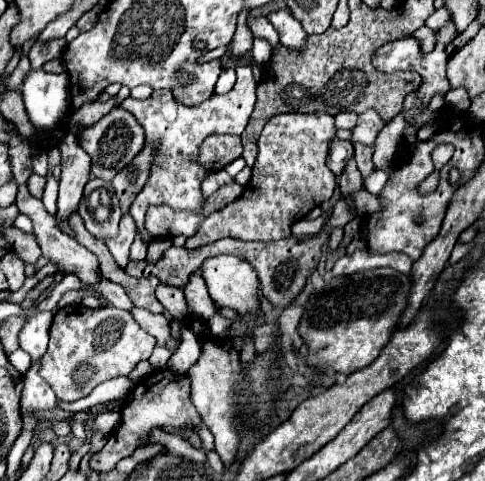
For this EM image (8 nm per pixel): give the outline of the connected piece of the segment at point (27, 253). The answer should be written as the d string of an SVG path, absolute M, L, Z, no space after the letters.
M14 227L14 231L6 231L6 239L14 241L14 253L24 261L24 263L36 263L42 255L38 241L34 235L28 235L20 229Z

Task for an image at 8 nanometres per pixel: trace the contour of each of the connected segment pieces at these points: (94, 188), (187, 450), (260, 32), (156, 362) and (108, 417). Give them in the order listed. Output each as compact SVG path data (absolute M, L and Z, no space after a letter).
M90 179L84 189L84 197L78 209L86 229L98 239L112 239L118 235L120 205L112 183L102 179Z
M153 429L150 441L151 445L160 443L166 447L170 453L176 453L176 455L184 455L184 459L190 459L190 461L202 461L206 463L206 453L202 449L196 449L190 445L188 439L182 437L180 433L167 433L162 429Z
M258 17L258 19L250 21L250 29L252 29L254 37L266 39L266 41L272 45L272 49L276 49L276 45L280 45L278 33L276 33L276 29L274 29L274 27L268 23L268 19L264 19L264 17Z
M156 347L156 349L154 349L154 353L150 355L150 365L152 365L152 369L154 369L154 371L164 369L172 354L173 353L171 351L166 351L166 347Z
M118 411L100 413L100 415L96 415L96 417L92 419L92 429L96 429L96 431L102 431L102 433L110 435L112 431L116 431L116 429L118 429L120 421L122 421L122 415L120 415Z

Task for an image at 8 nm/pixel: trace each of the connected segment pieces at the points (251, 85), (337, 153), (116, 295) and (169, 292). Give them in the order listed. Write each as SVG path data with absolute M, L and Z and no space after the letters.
M236 67L236 85L224 93L224 95L212 95L198 107L180 107L180 103L174 103L166 91L158 91L158 95L150 95L148 99L124 99L120 103L122 109L132 113L136 121L144 129L144 143L158 143L158 147L152 151L154 161L150 165L150 177L142 191L136 195L130 215L136 221L136 229L142 235L144 243L152 243L154 235L150 235L144 227L146 211L156 205L168 205L174 211L192 211L200 213L204 205L204 195L202 195L202 181L210 173L206 167L198 163L198 153L200 145L206 137L210 135L222 135L222 133L242 133L246 129L248 117L252 113L254 101L256 101L256 81L252 77L250 67Z
M334 139L334 143L330 145L330 155L328 155L328 167L334 175L340 175L346 167L346 163L354 157L354 147L350 141L340 141Z
M102 279L96 287L88 287L88 289L94 289L98 293L102 293L114 307L122 307L122 309L128 309L128 311L134 309L132 299L126 295L126 291L122 289L122 285L114 285L114 283Z
M160 283L156 287L156 299L164 305L164 309L170 311L170 315L174 319L186 319L188 317L188 307L186 307L186 297L182 293L182 289L174 289L170 285Z

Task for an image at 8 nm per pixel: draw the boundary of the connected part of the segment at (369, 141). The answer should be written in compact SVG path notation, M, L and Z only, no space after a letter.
M368 109L364 111L360 117L358 117L358 125L352 129L352 141L358 141L358 143L364 143L364 145L374 145L378 133L384 129L388 121L374 109Z

